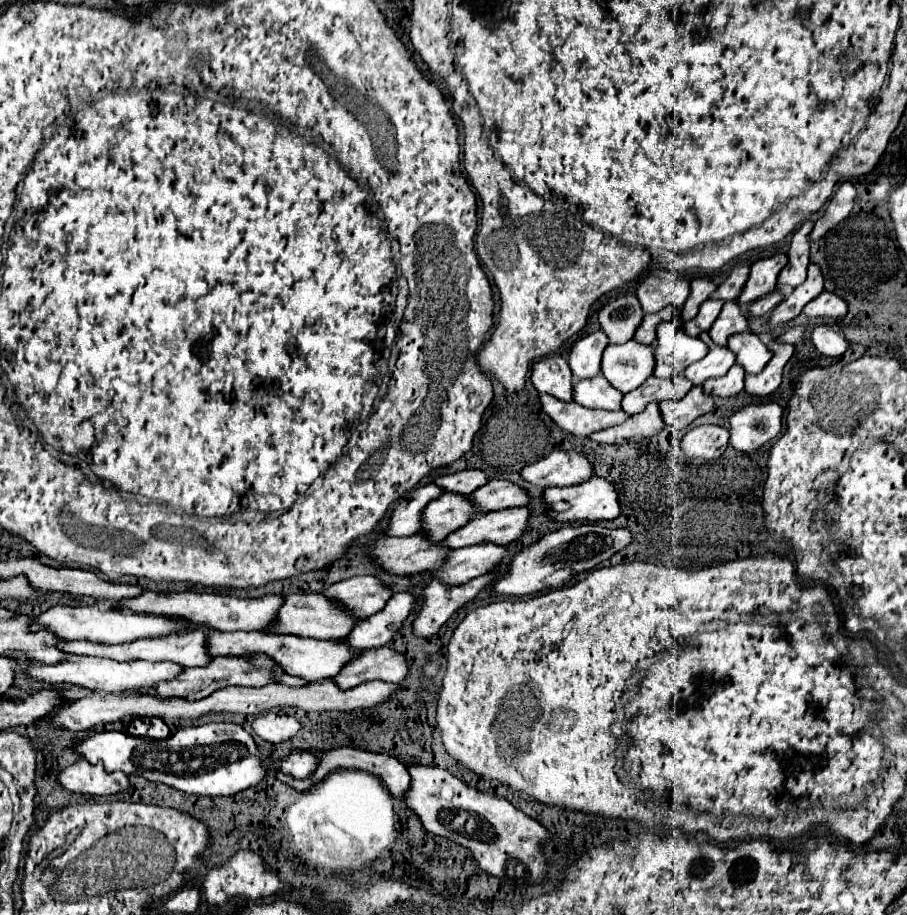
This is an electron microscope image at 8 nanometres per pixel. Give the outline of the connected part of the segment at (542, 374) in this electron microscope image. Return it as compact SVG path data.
M560 354L538 360L532 366L532 384L538 392L556 396L558 400L572 400L572 372L568 360Z

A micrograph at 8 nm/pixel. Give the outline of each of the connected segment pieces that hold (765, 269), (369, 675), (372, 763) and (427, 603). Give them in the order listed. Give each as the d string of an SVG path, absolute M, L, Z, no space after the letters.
M774 254L770 258L756 260L750 268L750 276L738 298L738 304L750 304L750 302L762 298L764 294L772 292L776 288L778 274L786 264L788 264L786 254Z
M380 646L358 654L340 670L340 674L334 680L340 688L348 690L376 678L386 682L402 682L408 674L410 668L406 656L392 650L390 646Z
M336 748L336 750L328 750L328 752L320 752L318 754L320 758L320 768L316 770L316 774L308 780L294 780L290 776L284 776L284 774L276 774L282 782L290 784L292 788L296 790L308 790L312 784L320 782L330 770L334 768L340 768L340 766L348 766L348 768L360 768L360 770L366 770L370 774L376 774L378 778L382 778L384 786L390 790L390 794L398 800L404 800L404 794L408 792L408 786L412 786L412 776L408 774L408 766L402 764L398 758L394 756L388 756L388 754L376 754L376 752L368 752L368 750L358 750L358 748Z
M494 572L478 576L472 582L466 582L464 586L444 586L444 582L432 580L422 590L422 608L418 618L412 622L414 634L422 638L434 636L458 608L474 600L484 590L484 586L492 584L494 580Z

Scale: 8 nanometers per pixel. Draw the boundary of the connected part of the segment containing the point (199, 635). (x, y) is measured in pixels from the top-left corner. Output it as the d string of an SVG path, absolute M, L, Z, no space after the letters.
M188 630L188 632L178 632L170 634L164 638L140 638L132 644L116 644L116 646L106 646L106 644L94 644L94 642L66 642L60 644L64 652L70 654L82 654L82 656L98 656L98 658L110 658L118 662L126 660L150 660L150 662L160 662L160 660L170 660L182 666L206 666L212 658L208 658L208 646L204 646L206 634L202 630Z

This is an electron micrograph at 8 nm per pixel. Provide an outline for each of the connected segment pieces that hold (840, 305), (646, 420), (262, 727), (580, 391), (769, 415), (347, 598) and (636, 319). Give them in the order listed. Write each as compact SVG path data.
M824 290L818 298L808 302L802 312L810 318L842 318L848 312L848 304L838 294Z
M650 402L644 412L630 416L624 424L598 430L590 434L590 440L600 444L616 444L616 442L640 442L644 438L656 436L664 428L664 418L660 414L660 404Z
M268 712L262 714L254 720L252 724L254 732L266 740L266 742L286 742L290 740L298 730L300 730L300 722L294 716L288 714L276 714L276 712Z
M602 374L580 380L574 386L574 402L586 408L602 408L602 410L620 410L622 394L616 390Z
M776 402L750 404L730 416L730 446L756 452L782 430L782 406Z
M354 576L332 584L324 590L328 598L342 600L358 618L368 618L380 612L392 598L392 586L384 584L378 576Z
M626 294L612 300L598 314L600 326L606 332L610 344L624 344L632 340L642 318L644 310L640 310L636 294Z

